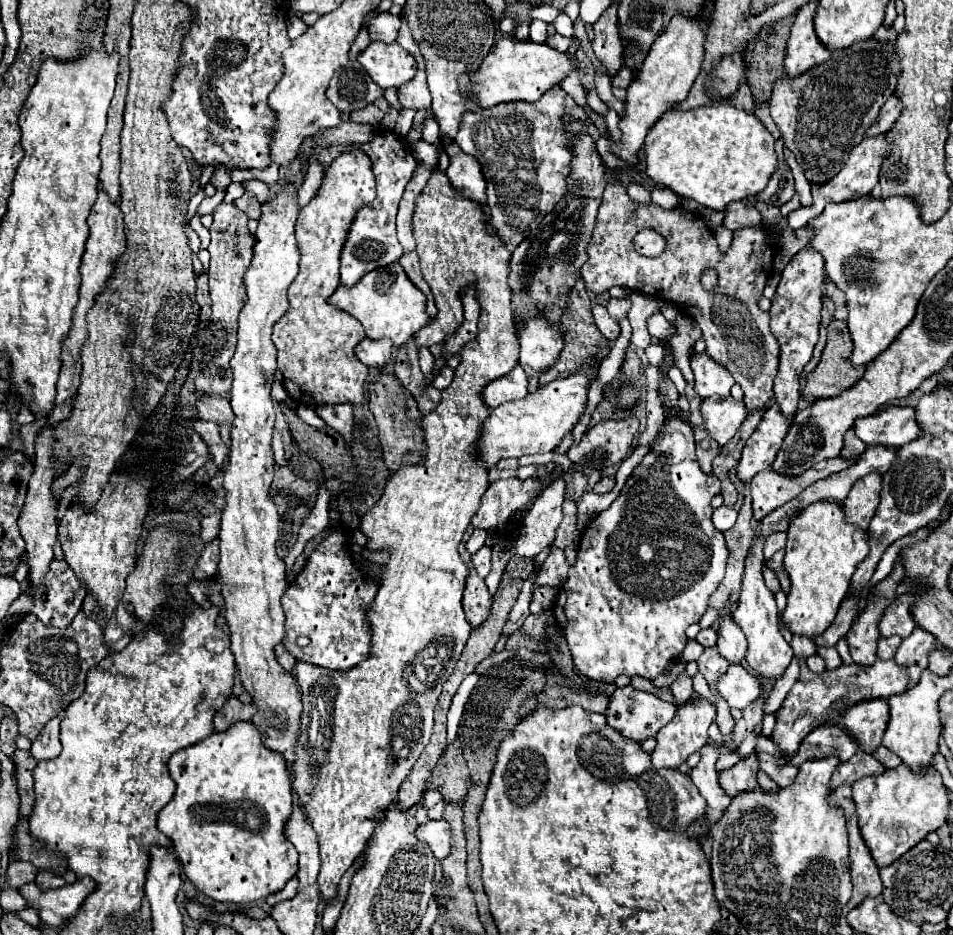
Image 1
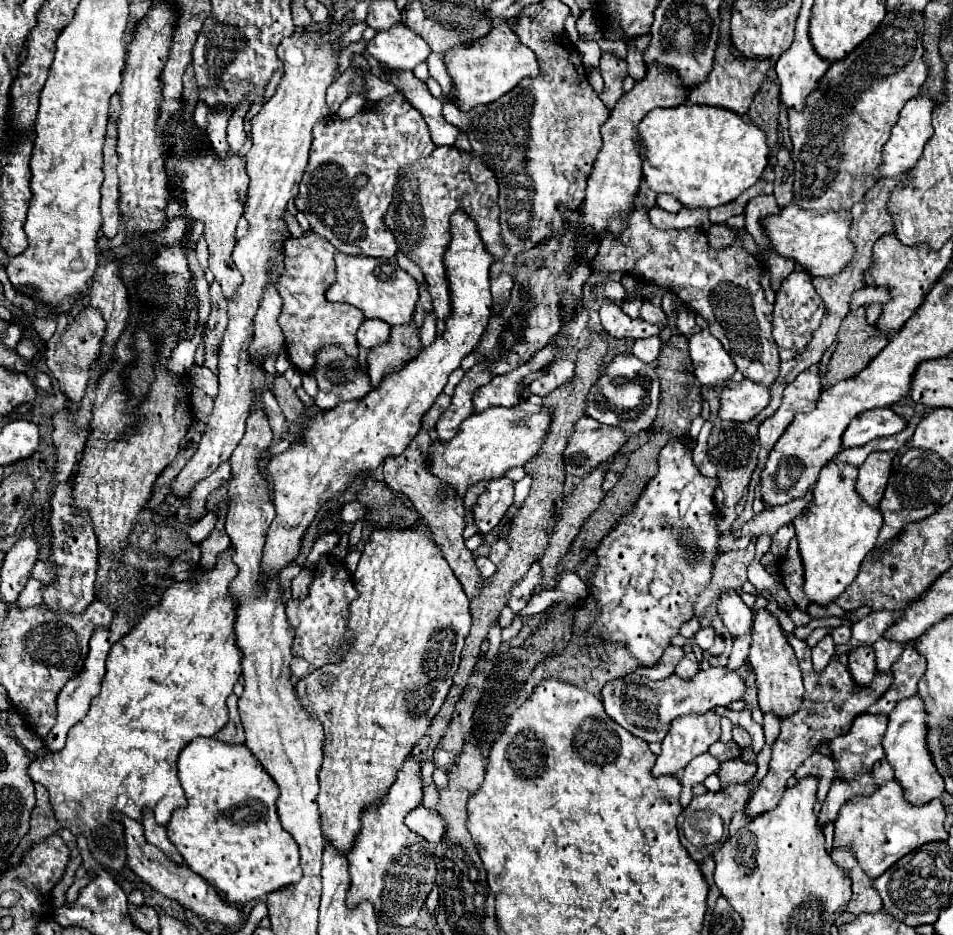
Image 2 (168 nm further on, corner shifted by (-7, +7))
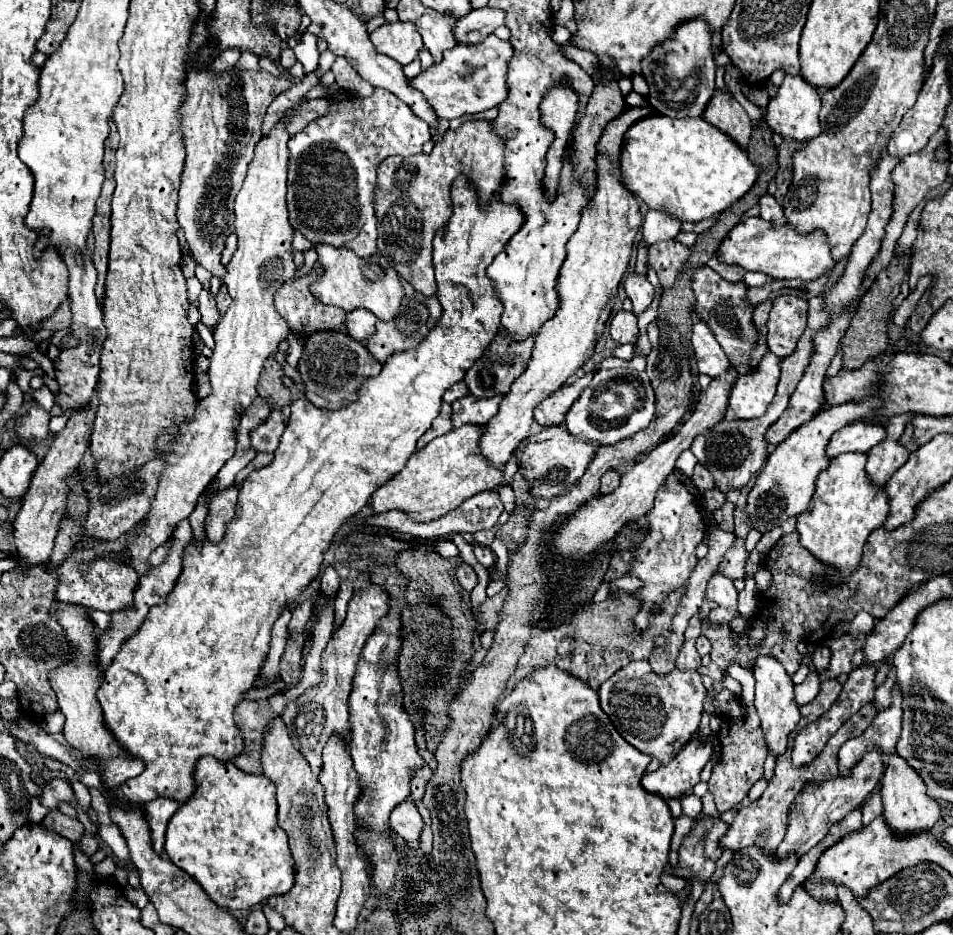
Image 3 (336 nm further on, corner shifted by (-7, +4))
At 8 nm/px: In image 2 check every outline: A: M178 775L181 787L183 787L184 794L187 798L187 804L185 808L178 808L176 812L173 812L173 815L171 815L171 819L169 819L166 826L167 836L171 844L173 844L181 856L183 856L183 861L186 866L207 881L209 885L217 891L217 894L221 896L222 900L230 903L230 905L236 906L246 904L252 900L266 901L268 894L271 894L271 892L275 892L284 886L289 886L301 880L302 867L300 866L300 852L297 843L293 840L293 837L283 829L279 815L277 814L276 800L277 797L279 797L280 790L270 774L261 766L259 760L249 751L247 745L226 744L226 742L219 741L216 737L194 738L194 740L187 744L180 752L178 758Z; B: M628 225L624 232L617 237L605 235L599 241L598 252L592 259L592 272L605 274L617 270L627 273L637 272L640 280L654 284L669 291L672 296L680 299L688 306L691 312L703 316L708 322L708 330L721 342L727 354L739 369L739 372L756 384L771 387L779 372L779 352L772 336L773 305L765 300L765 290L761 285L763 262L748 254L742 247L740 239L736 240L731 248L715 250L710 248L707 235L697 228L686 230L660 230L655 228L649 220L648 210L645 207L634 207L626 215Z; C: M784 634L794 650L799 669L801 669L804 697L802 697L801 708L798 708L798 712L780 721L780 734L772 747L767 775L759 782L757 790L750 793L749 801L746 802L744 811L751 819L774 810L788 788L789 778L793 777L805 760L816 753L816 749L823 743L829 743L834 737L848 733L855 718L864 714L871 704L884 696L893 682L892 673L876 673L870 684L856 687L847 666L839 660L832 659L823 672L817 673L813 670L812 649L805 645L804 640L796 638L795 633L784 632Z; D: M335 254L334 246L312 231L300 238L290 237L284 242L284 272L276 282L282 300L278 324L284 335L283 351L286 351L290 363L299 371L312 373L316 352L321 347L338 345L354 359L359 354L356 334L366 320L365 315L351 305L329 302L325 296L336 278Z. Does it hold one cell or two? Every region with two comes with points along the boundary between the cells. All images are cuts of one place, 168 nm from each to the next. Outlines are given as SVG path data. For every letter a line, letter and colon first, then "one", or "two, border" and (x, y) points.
A: one
B: one
C: one
D: one

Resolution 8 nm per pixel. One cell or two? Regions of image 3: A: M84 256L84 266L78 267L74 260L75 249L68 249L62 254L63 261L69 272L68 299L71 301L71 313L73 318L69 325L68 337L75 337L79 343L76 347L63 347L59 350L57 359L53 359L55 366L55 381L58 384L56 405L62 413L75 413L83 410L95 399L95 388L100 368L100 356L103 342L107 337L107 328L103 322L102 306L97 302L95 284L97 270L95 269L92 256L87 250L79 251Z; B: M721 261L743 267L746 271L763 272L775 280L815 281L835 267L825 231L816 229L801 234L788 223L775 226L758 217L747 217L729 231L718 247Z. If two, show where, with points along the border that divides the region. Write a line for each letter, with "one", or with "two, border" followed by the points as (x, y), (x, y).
A: one
B: one

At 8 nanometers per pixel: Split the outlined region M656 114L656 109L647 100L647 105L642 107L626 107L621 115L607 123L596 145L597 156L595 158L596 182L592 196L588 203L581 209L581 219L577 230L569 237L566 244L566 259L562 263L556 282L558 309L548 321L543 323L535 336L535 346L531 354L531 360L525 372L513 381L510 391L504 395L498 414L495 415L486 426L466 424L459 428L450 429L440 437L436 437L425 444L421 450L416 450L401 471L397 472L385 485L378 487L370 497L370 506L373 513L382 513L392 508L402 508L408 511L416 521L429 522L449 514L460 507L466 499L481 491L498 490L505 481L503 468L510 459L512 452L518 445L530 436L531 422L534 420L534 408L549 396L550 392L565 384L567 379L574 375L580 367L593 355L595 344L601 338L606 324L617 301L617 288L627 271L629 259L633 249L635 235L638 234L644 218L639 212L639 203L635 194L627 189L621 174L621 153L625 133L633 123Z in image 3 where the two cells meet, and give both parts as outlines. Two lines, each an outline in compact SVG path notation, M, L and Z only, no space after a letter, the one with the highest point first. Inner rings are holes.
M649 100L642 107L628 106L601 132L596 145L595 190L581 209L577 230L567 240L566 259L556 282L558 309L555 316L545 321L536 333L527 369L513 381L510 391L500 403L498 414L486 424L480 441L483 455L496 467L504 468L512 452L529 438L534 408L590 359L595 344L606 329L617 301L617 288L628 269L635 235L644 222L638 200L627 189L621 174L624 137L633 123L653 114L656 114L656 109Z
M466 424L417 449L397 475L373 492L369 502L373 513L402 508L416 521L429 522L449 514L481 491L498 490L505 481L505 473L483 455L480 441L484 433L485 426Z

